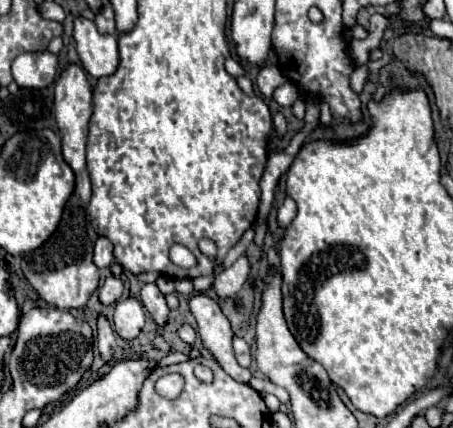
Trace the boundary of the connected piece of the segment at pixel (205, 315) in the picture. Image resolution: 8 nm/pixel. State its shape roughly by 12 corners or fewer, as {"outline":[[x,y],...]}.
{"outline":[[189,296],[203,346],[237,382],[251,372],[233,356],[233,330],[217,300]]}

